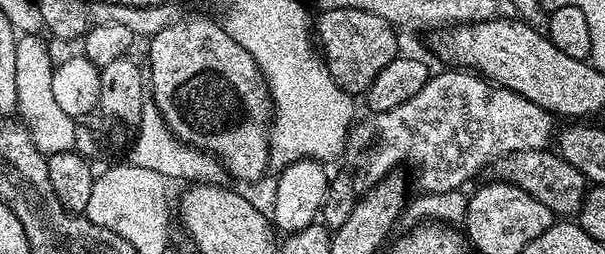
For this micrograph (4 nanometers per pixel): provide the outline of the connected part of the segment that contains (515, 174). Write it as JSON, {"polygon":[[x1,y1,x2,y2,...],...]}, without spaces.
{"polygon":[[552,149,504,154,502,158,490,162,487,170,488,173,493,173,490,175,496,181,509,182,513,186,523,188,523,192,535,196,539,204,547,204,547,208,551,208,554,216,576,215,585,203,587,183,583,172,579,172,579,168,571,168,571,164,567,164,567,160,563,160,561,155]]}

